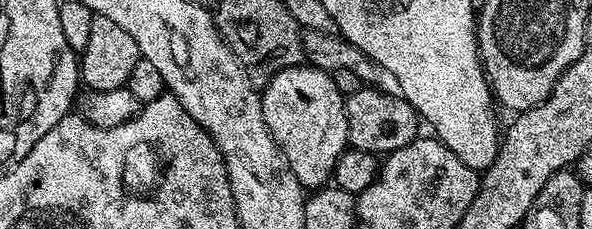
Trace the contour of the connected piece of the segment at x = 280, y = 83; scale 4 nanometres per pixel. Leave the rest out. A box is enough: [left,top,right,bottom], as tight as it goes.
[262,64,347,190]

